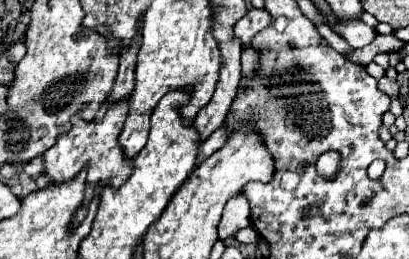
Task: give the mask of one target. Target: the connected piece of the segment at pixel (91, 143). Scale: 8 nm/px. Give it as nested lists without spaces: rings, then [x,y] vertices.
[[[128,99],[118,101],[108,105],[104,119],[102,121],[84,121],[80,119],[80,115],[72,117],[72,129],[64,135],[60,135],[60,139],[56,141],[54,147],[50,147],[44,155],[44,175],[48,177],[48,183],[56,185],[56,183],[66,183],[70,179],[74,179],[82,169],[88,167],[88,171],[100,171],[100,181],[96,179],[94,183],[98,183],[100,187],[112,187],[118,189],[128,175],[132,173],[132,161],[124,159],[124,153],[118,147],[118,135],[124,127],[124,119],[128,113]]]

